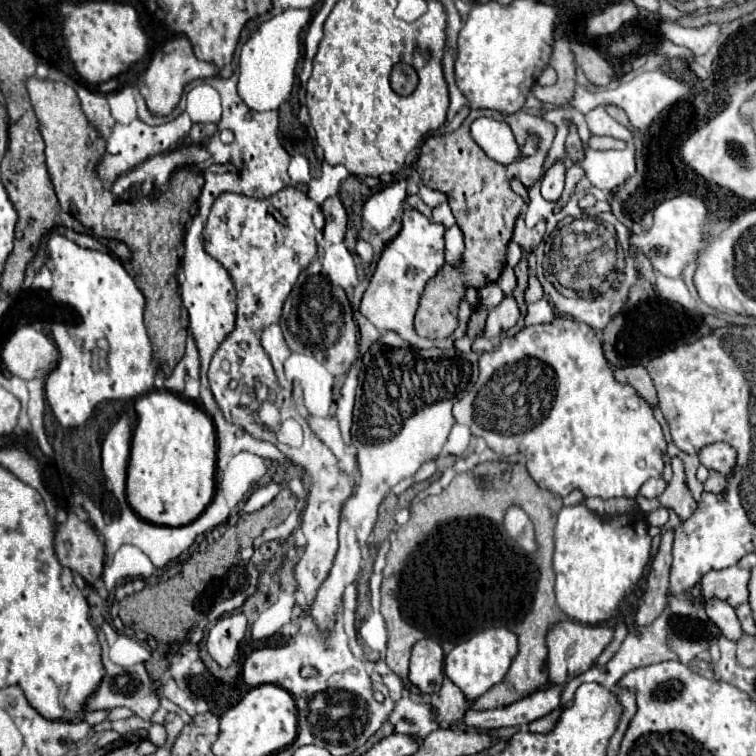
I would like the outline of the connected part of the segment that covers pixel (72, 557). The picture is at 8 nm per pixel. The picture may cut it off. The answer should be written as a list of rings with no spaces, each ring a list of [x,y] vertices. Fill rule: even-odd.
[[[72,510],[66,522],[54,524],[54,550],[58,562],[78,572],[88,584],[94,584],[102,576],[104,546],[94,528]]]

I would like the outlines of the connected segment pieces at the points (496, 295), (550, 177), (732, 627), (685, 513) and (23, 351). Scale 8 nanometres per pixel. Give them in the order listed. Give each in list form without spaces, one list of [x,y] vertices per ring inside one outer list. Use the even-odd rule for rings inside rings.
[[[488,282],[486,286],[482,286],[478,290],[478,300],[482,306],[486,306],[488,310],[492,310],[494,306],[498,306],[504,300],[504,292],[496,282]]]
[[[556,160],[550,170],[546,170],[544,178],[542,178],[542,196],[546,200],[558,200],[562,190],[564,190],[564,174],[566,174],[566,166],[562,160]]]
[[[714,598],[706,600],[704,610],[728,640],[738,642],[744,636],[744,630],[740,626],[740,620],[738,620],[734,608],[730,604],[726,604],[724,600],[714,600]]]
[[[672,458],[672,468],[674,468],[674,476],[672,476],[672,482],[668,484],[668,488],[658,498],[652,498],[652,500],[638,496],[638,506],[644,512],[652,512],[660,506],[672,508],[678,514],[678,518],[682,522],[686,522],[698,510],[698,504],[684,484],[684,464],[682,464],[682,460]]]
[[[18,326],[2,348],[6,368],[24,380],[44,378],[58,364],[58,348],[32,326]]]

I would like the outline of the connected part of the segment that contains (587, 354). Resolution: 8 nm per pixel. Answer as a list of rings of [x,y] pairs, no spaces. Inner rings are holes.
[[[556,318],[552,324],[522,328],[516,336],[506,338],[498,350],[484,352],[472,396],[464,396],[454,404],[454,418],[470,426],[472,434],[484,438],[496,454],[522,454],[534,482],[558,496],[580,490],[586,498],[634,498],[646,480],[662,478],[666,454],[662,426],[654,418],[650,404],[632,386],[614,378],[600,338],[584,322]]]

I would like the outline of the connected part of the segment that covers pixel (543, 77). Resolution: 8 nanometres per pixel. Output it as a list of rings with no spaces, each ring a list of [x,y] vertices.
[[[546,66],[544,68],[544,72],[538,76],[538,84],[540,86],[552,86],[552,84],[556,84],[556,80],[558,80],[558,74],[556,74],[556,70],[552,68],[552,66]]]

